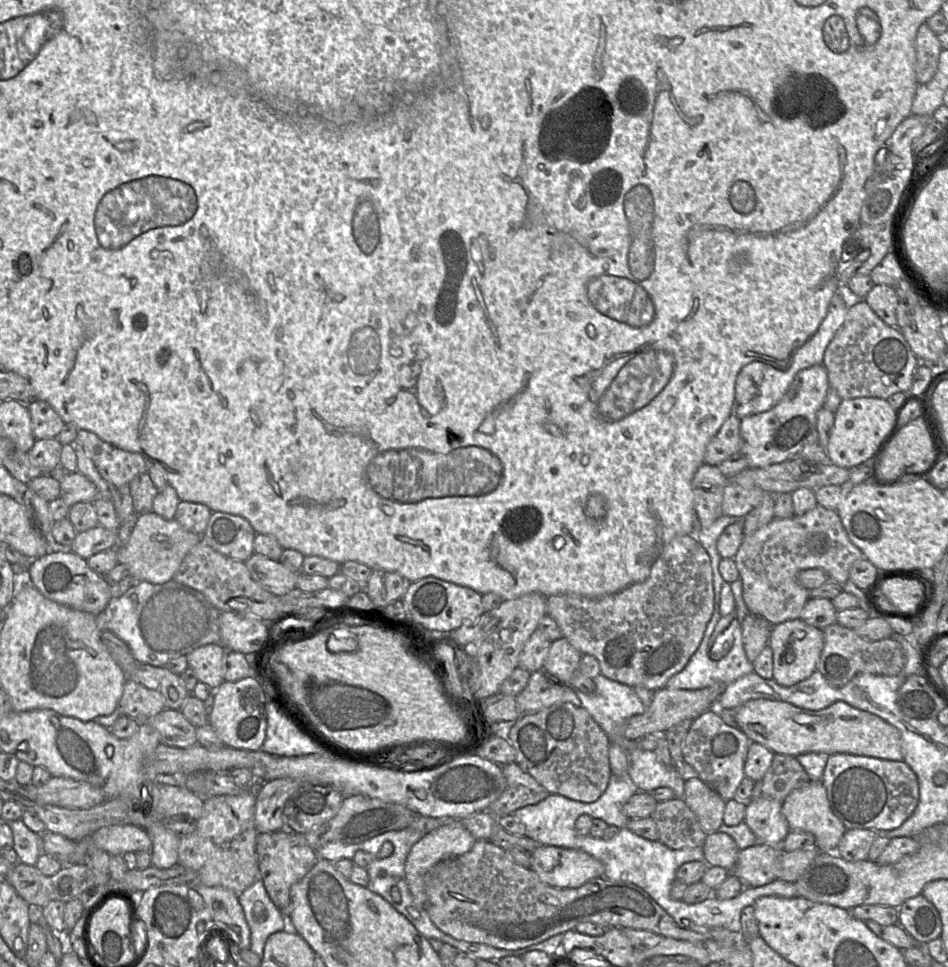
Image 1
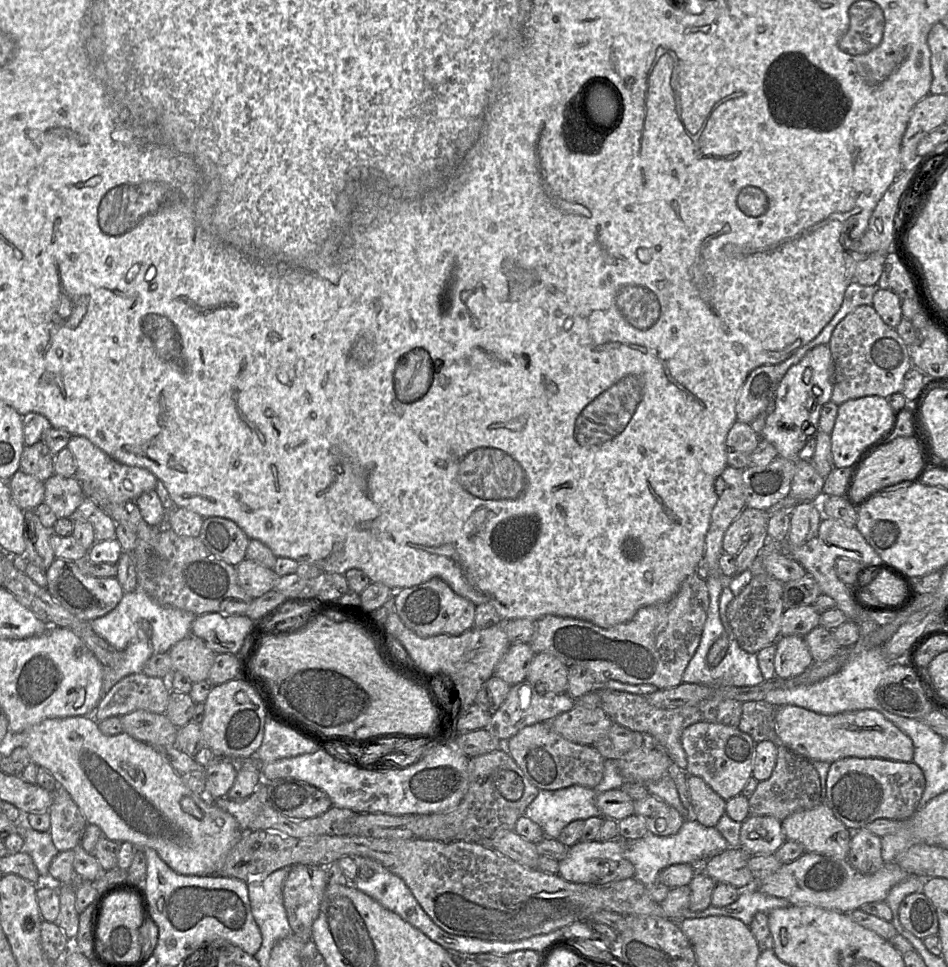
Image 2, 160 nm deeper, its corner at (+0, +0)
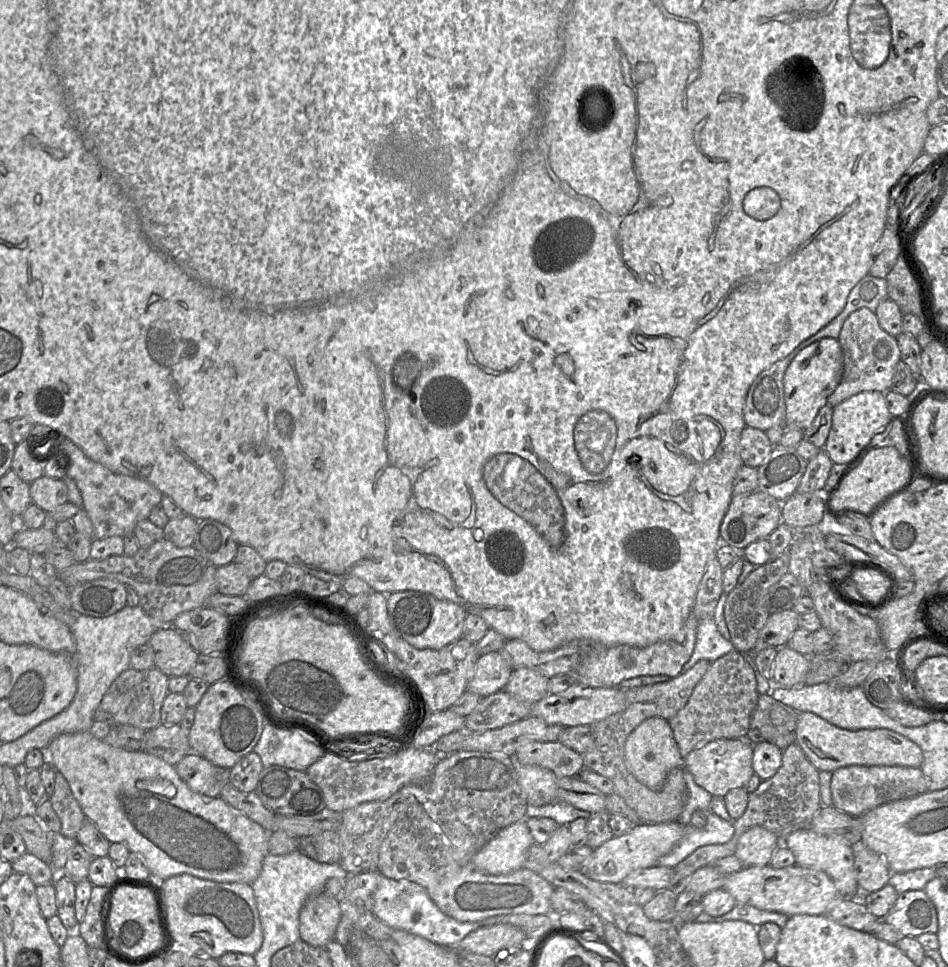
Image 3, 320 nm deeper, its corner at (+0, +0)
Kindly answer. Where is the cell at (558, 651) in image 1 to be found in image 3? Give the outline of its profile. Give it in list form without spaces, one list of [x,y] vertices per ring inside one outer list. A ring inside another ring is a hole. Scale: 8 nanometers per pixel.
[[[521,667],[514,669],[504,690],[518,700],[534,704],[549,694],[548,681],[537,670]]]

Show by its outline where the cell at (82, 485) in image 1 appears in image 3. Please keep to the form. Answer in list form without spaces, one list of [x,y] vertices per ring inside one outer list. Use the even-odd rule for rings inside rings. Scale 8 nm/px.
[[[45,475],[30,483],[32,503],[46,513],[68,502],[68,489],[62,479],[53,479]]]

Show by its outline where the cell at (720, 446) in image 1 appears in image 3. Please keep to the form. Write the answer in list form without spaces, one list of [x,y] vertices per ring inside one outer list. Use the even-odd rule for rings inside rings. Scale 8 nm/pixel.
[[[746,426],[741,433],[739,449],[743,465],[758,468],[775,447],[761,429]]]

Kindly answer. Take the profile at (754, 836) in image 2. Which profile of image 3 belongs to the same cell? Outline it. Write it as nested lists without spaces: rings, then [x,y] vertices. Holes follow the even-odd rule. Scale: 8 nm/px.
[[[753,826],[739,838],[734,855],[745,866],[769,865],[776,849],[782,845],[782,839],[770,830]]]

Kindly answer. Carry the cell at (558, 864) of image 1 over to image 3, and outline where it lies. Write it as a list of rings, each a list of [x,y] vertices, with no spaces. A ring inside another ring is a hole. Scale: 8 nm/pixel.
[[[678,822],[659,824],[636,824],[622,836],[612,837],[595,848],[592,854],[579,866],[586,877],[609,883],[621,883],[632,871],[656,865],[657,860],[667,854],[684,836],[686,827]]]

